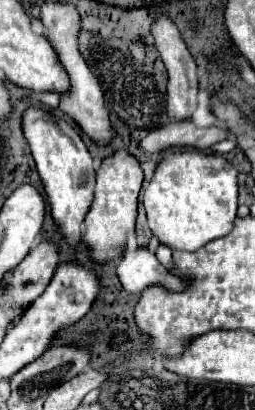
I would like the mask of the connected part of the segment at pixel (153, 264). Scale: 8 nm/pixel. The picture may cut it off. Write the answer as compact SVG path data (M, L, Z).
M137 247L135 251L125 251L121 261L117 263L117 275L125 291L133 295L141 295L147 287L159 285L171 293L181 293L189 287L179 275L169 273L147 247Z

